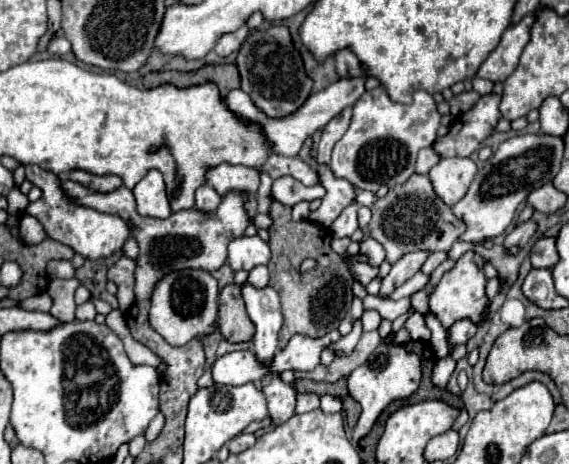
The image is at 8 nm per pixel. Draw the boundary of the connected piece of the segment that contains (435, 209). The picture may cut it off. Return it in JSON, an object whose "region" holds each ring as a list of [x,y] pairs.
{"region":[[[418,173],[404,183],[390,187],[386,197],[374,203],[372,221],[368,227],[370,235],[384,245],[386,259],[390,263],[396,263],[402,255],[418,249],[450,251],[452,243],[462,235],[462,231],[466,231],[462,219],[458,219],[440,197],[436,197],[430,179]]]}

